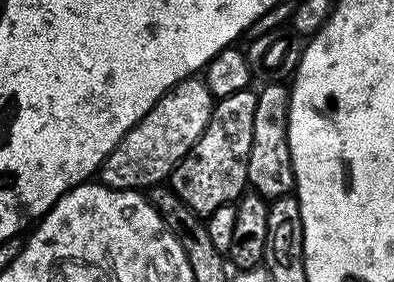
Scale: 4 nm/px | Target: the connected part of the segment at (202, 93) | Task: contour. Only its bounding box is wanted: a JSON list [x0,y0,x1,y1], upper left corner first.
[98,78,213,191]

